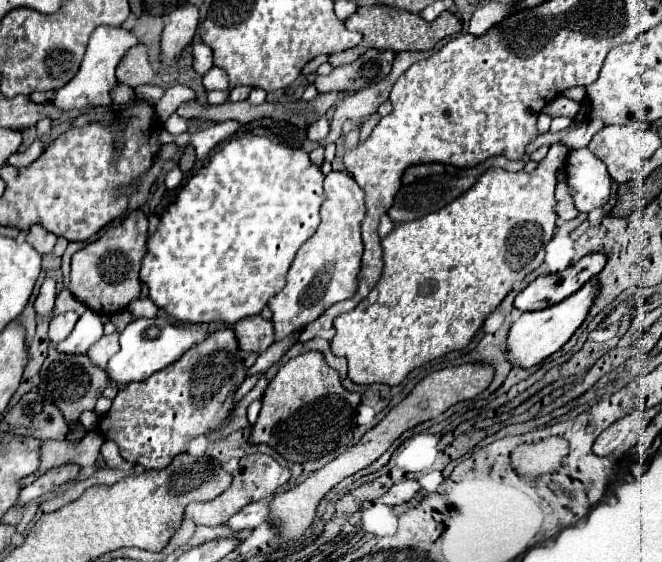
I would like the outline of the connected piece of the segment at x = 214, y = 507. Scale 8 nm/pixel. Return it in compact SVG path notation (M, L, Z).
M263 453L247 455L247 457L243 457L239 461L239 467L233 471L233 483L231 483L231 487L225 493L221 493L219 497L211 499L211 501L189 503L185 507L185 517L189 517L195 525L209 525L209 527L223 525L223 523L227 523L227 519L231 515L235 515L237 511L241 511L245 505L273 495L283 483L289 481L289 477L291 477L291 471L285 469L285 467L281 467L273 457L263 455Z

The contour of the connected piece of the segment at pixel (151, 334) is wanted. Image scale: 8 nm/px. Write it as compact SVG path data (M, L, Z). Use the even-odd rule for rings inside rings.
M167 317L135 319L131 321L119 337L121 349L107 363L107 377L115 385L129 385L133 381L145 381L155 371L175 363L189 347L197 345L209 333L209 325L177 325Z

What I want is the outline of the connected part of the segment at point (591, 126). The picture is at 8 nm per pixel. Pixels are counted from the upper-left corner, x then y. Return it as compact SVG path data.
M583 121L579 127L575 127L575 129L565 129L565 131L561 131L561 133L543 133L543 135L539 135L537 139L533 139L529 145L527 145L527 149L525 149L525 155L531 155L537 147L541 147L541 145L551 145L551 143L565 143L569 149L577 149L577 147L585 147L585 145L589 145L589 141L591 141L591 137L599 131L599 129L603 129L603 123L601 121Z

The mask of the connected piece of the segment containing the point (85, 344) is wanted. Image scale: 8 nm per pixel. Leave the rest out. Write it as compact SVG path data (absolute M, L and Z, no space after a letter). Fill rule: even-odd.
M87 309L87 311L79 317L73 333L71 333L65 341L57 343L55 349L61 351L61 353L85 355L87 349L89 349L93 343L97 343L97 339L101 339L101 337L103 337L101 317L99 317L95 311L89 311L89 309Z

